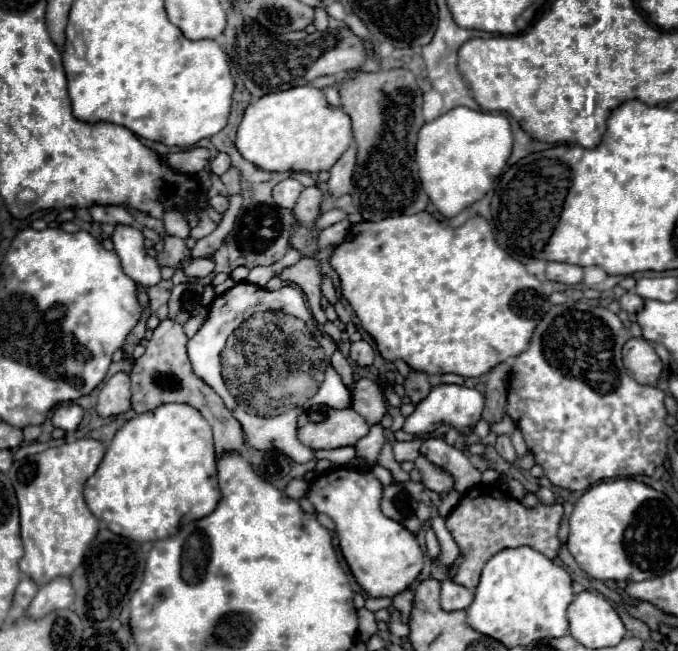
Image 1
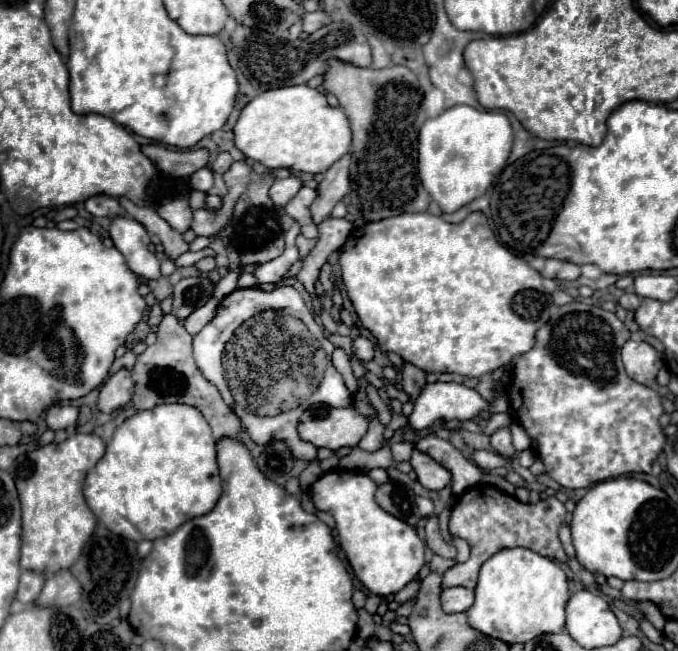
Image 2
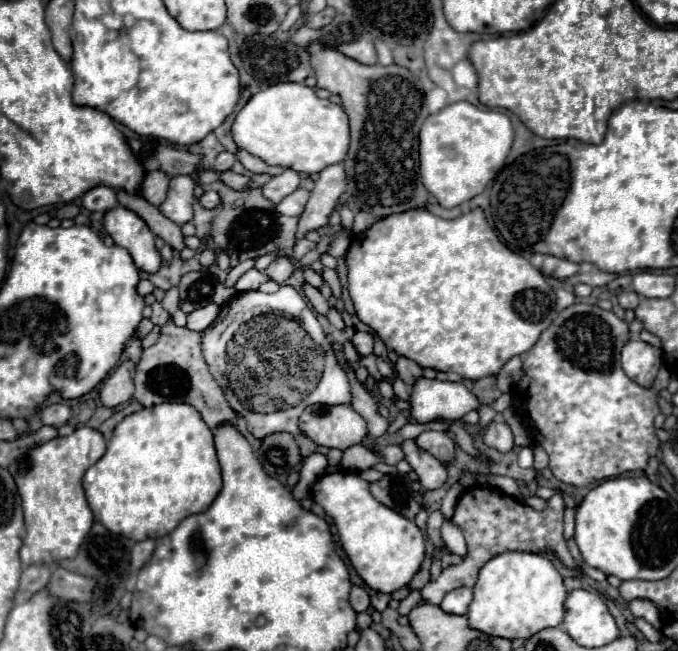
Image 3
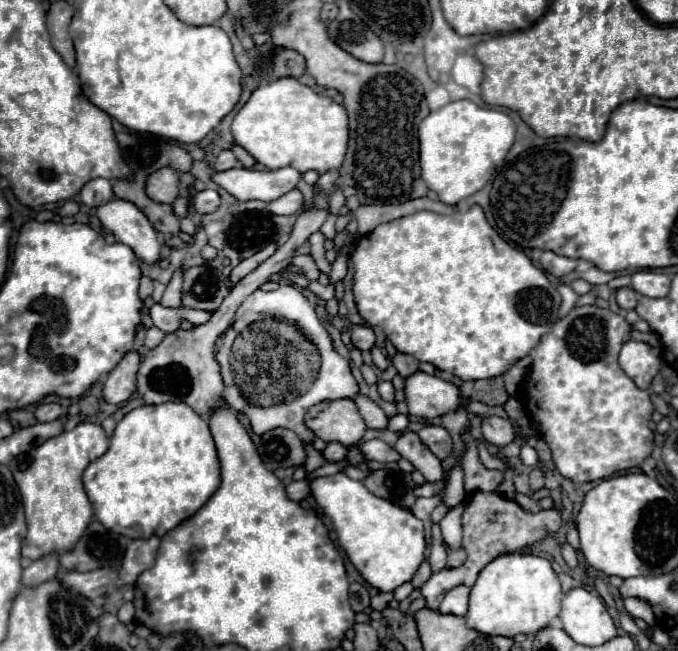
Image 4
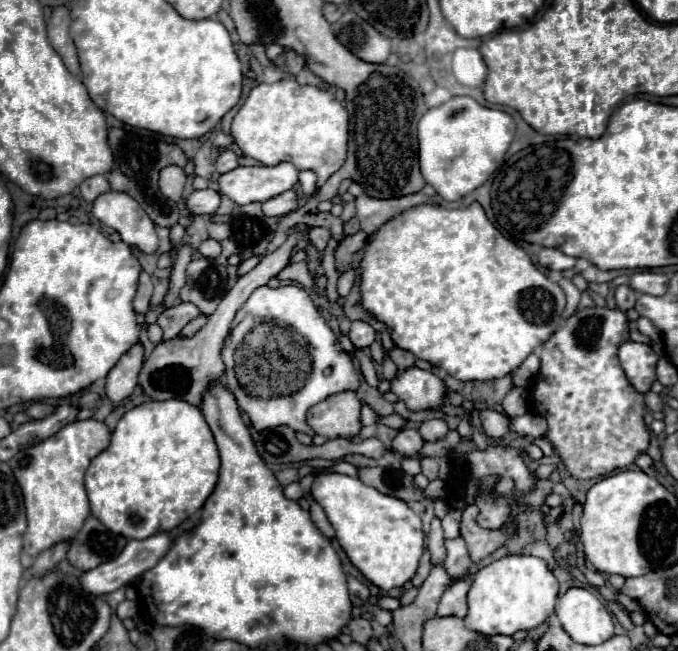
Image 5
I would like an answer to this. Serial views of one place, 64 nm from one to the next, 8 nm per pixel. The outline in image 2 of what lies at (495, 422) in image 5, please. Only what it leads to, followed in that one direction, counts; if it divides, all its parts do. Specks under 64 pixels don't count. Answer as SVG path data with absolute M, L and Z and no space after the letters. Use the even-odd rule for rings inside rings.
M500 428L490 436L490 446L492 450L496 450L500 456L510 458L514 454L514 446L512 446L512 436L508 428Z

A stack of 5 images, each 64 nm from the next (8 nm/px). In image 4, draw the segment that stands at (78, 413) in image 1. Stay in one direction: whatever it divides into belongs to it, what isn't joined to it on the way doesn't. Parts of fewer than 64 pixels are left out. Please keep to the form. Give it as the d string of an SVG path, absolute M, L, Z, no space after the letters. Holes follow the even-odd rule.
M38 404L34 410L34 416L38 422L52 422L66 414L66 410L60 404Z

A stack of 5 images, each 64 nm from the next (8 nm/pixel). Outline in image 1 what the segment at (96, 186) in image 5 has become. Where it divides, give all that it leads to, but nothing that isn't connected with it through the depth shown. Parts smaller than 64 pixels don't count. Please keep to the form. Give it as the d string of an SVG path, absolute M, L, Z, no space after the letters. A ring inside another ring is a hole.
M94 204L94 206L88 208L88 212L90 212L90 216L92 216L96 222L136 226L134 218L130 216L130 212L128 212L124 206L100 206L100 204Z

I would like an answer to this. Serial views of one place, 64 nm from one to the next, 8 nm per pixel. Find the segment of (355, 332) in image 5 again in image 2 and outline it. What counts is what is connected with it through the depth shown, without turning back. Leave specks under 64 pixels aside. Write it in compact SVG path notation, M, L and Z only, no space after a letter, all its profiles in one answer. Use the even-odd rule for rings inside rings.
M364 336L354 338L354 342L352 342L352 352L354 352L360 360L364 360L364 362L368 362L368 360L374 358L374 346L372 346L372 342L370 342L368 338L364 338Z

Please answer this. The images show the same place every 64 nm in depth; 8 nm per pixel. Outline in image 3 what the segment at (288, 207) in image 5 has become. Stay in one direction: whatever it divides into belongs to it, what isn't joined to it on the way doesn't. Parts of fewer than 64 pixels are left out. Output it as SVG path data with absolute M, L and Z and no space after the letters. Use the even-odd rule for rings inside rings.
M298 188L296 192L288 194L284 200L280 200L276 204L276 212L284 214L284 216L300 216L304 212L304 206L308 202L308 196L310 196L308 190Z

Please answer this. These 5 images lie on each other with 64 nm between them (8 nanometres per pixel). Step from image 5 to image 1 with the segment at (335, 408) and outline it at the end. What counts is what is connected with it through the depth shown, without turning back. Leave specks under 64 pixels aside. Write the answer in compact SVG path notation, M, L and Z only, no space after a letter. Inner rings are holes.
M312 406L298 418L298 440L312 450L322 448L340 448L340 446L354 446L362 436L366 436L370 424L352 408L334 410L328 406Z

